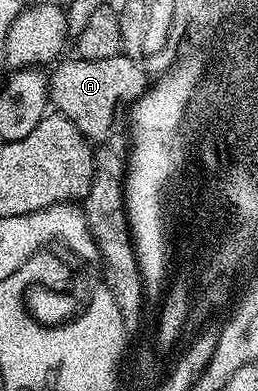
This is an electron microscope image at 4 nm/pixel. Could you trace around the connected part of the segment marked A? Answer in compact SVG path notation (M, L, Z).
M121 55L97 61L61 60L48 77L48 100L51 108L68 117L89 142L101 143L117 136L120 117L127 118L130 110L150 88L150 77L144 74L137 58Z

